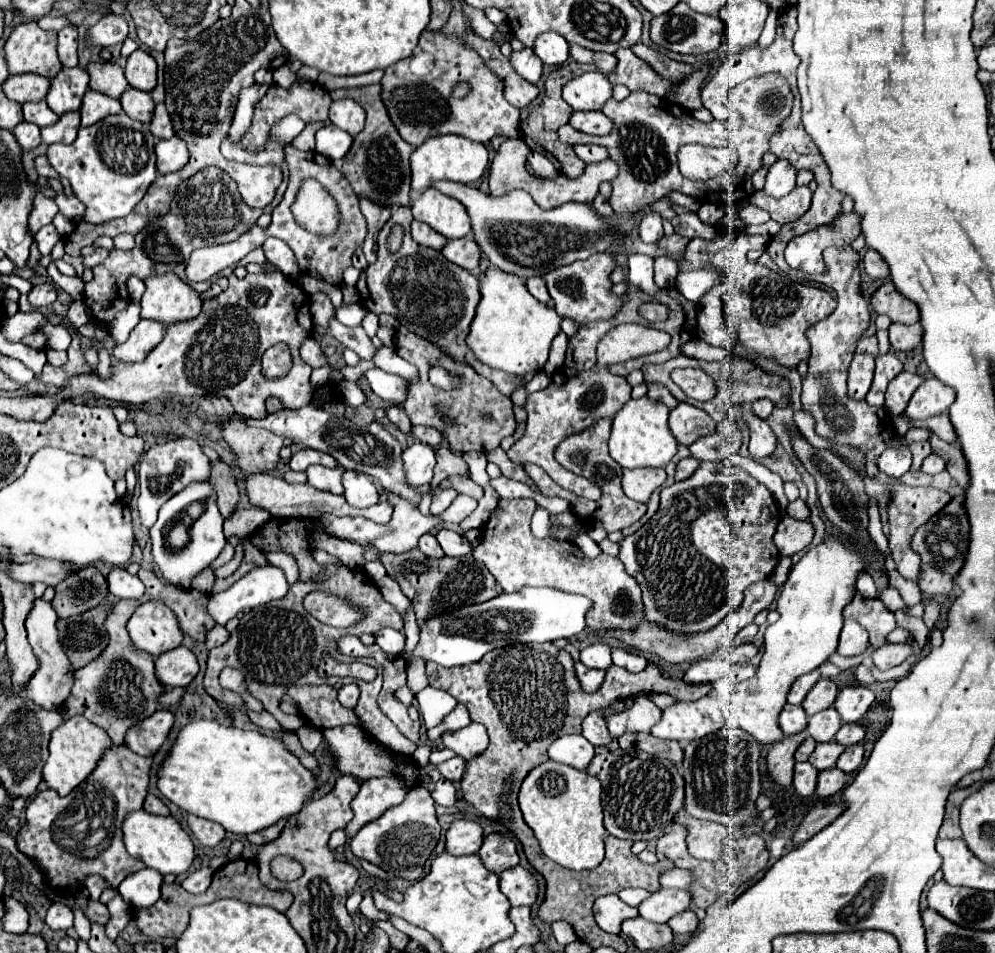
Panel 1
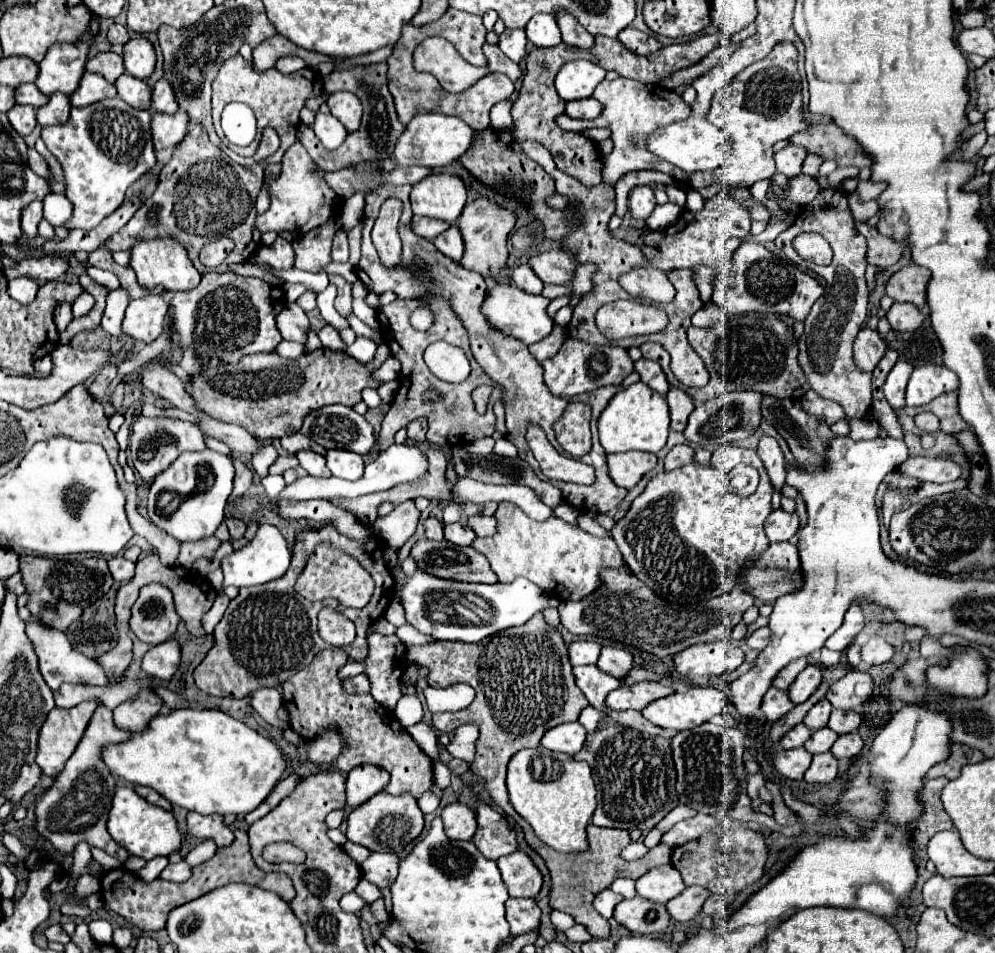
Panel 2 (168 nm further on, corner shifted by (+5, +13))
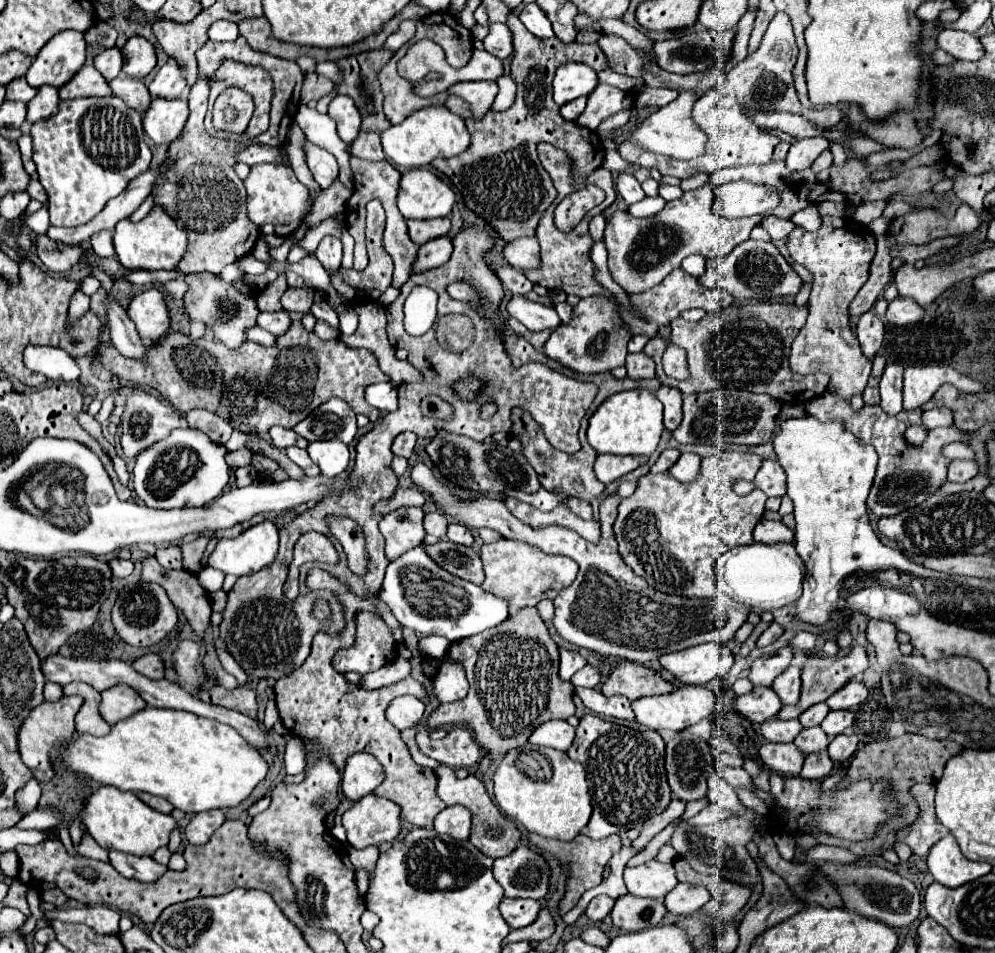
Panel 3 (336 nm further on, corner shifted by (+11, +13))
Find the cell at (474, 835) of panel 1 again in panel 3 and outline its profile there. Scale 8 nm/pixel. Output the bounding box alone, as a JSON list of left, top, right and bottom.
[434,806,470,840]

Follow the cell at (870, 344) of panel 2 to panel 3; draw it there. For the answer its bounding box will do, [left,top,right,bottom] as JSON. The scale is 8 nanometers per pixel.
[856,312,884,360]

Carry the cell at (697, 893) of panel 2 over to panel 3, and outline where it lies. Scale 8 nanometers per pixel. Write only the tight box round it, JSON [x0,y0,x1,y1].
[666,884,710,916]

